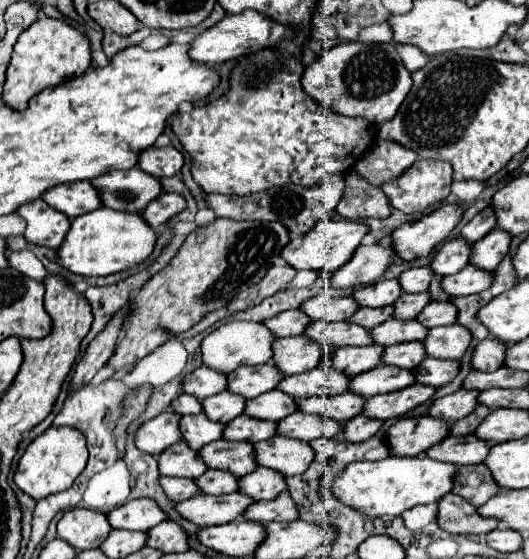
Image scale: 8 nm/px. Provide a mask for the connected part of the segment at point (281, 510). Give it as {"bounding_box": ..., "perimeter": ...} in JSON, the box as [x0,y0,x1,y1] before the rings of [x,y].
{"bounding_box":[244,491,298,523],"perimeter":[[[284,491],[272,501],[258,501],[248,507],[248,513],[244,513],[244,519],[258,521],[258,523],[272,523],[272,521],[294,521],[298,517],[298,507],[292,501],[290,493]]]}

